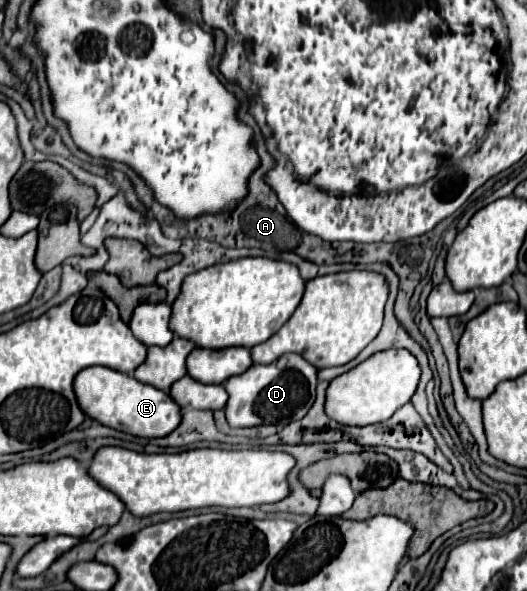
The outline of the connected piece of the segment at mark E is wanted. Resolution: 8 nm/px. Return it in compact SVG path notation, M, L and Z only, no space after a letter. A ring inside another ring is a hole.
M90 366L78 374L74 380L74 392L78 392L78 402L82 410L98 420L104 426L142 436L142 438L160 438L174 432L182 422L180 406L174 402L170 392L158 390L150 384L138 382L130 374L116 372L106 366Z

